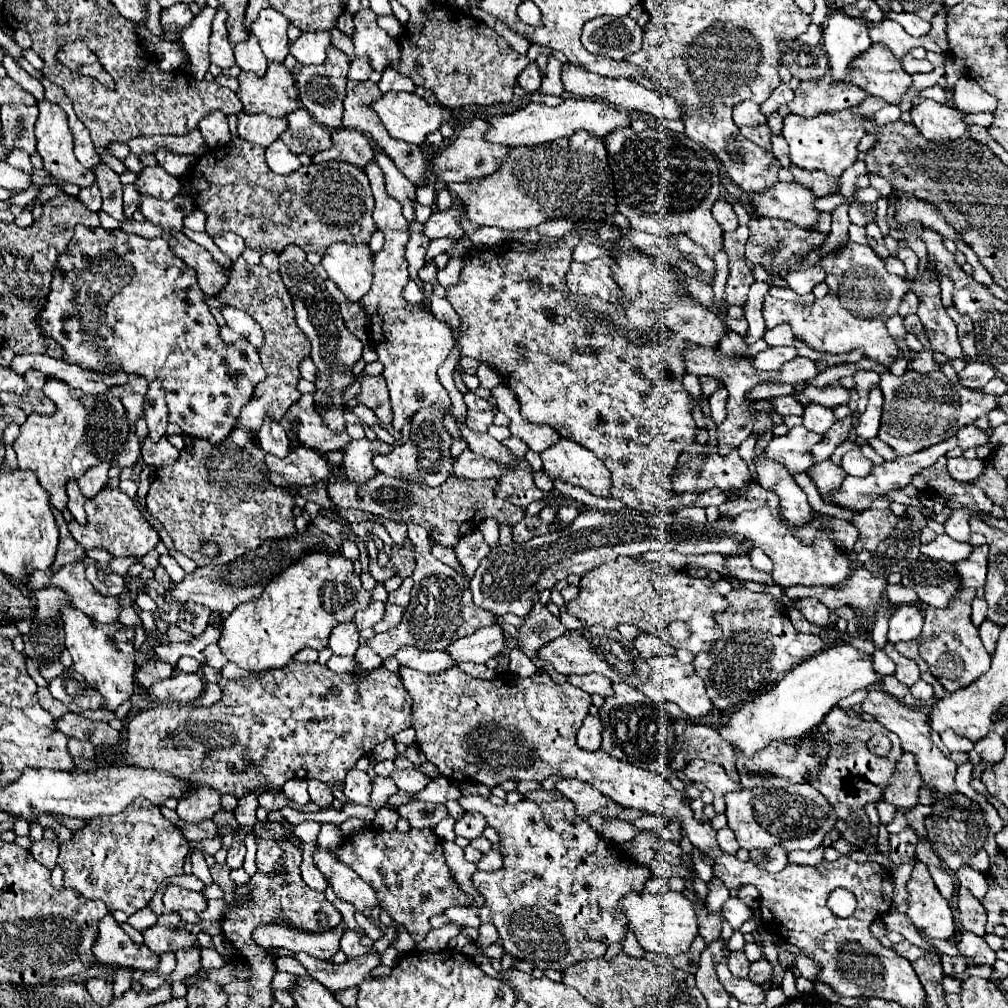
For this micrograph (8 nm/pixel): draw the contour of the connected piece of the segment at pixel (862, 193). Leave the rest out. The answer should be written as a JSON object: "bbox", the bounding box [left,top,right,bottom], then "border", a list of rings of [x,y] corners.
{"bbox":[854,186,882,204],"border":[[[868,186],[868,188],[860,188],[860,190],[854,194],[854,200],[856,200],[856,202],[862,202],[862,204],[864,204],[864,202],[870,202],[870,204],[872,204],[872,202],[876,202],[880,196],[882,196],[882,194],[880,194],[878,190],[874,190],[872,186]]]}

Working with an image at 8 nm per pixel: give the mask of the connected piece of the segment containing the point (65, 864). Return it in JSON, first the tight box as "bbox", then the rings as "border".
{"bbox":[58,800,188,916],"border":[[[134,800],[124,812],[116,816],[92,818],[88,826],[78,830],[68,844],[60,844],[58,866],[62,866],[64,870],[66,888],[74,888],[90,900],[102,900],[108,906],[108,910],[122,910],[128,916],[132,916],[152,900],[154,892],[158,890],[158,886],[162,886],[162,882],[168,876],[182,874],[182,864],[188,852],[188,840],[172,822],[168,822],[160,814],[158,806],[150,804],[148,800]]]}

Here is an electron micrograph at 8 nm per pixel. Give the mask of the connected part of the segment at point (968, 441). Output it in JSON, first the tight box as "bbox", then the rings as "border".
{"bbox":[958,426,988,450],"border":[[[966,426],[966,428],[960,428],[960,432],[958,432],[958,446],[962,450],[978,448],[986,442],[988,442],[988,434],[984,430],[978,430],[976,426]]]}

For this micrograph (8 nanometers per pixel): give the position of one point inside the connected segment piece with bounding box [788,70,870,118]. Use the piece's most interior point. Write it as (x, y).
(816, 96)

